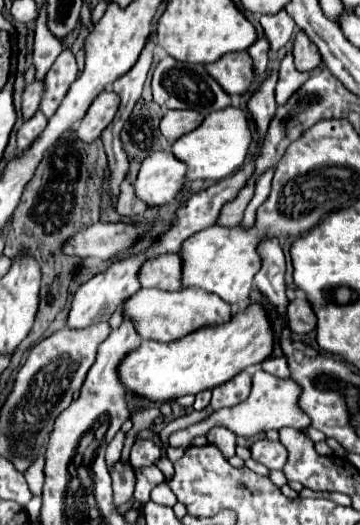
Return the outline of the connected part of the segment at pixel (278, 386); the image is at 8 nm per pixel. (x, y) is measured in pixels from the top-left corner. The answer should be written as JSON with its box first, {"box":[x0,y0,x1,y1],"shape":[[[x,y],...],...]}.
{"box":[169,369,309,447],"shape":[[[259,369],[259,371],[253,373],[251,395],[243,403],[239,403],[235,407],[219,409],[209,419],[205,419],[205,421],[201,421],[197,425],[191,425],[187,429],[175,431],[169,437],[169,445],[171,447],[189,447],[193,437],[207,435],[207,431],[213,429],[213,427],[227,427],[235,435],[243,435],[243,437],[257,437],[259,433],[265,433],[269,429],[281,429],[281,427],[303,429],[303,427],[309,425],[309,417],[297,405],[299,395],[301,395],[301,389],[299,389],[299,385],[295,381],[291,381],[291,379],[277,379],[277,377],[273,377],[273,375],[269,375],[269,373]]]}

